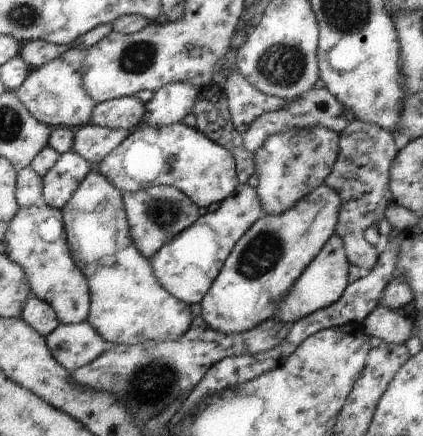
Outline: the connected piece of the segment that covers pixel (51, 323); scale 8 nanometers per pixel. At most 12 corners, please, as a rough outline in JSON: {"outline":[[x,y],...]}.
{"outline":[[36,296],[23,303],[20,318],[44,337],[61,324]]}

